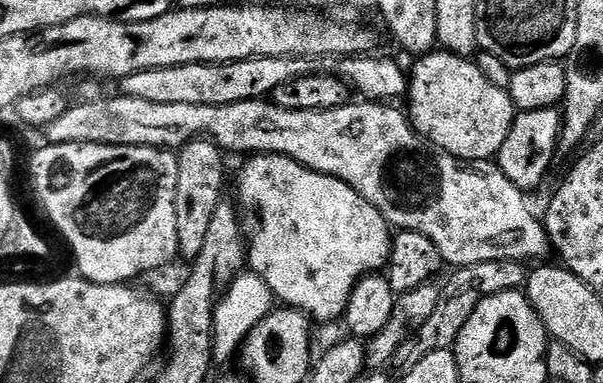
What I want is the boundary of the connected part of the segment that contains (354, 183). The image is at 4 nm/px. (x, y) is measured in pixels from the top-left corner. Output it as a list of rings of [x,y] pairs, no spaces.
[[[122,93],[116,94],[116,99],[91,99],[88,103],[79,103],[68,106],[65,113],[61,113],[61,117],[57,117],[57,121],[53,121],[53,125],[45,128],[47,135],[46,142],[50,145],[65,145],[66,143],[92,143],[93,145],[113,145],[114,147],[158,147],[160,149],[178,149],[184,143],[189,143],[193,139],[206,137],[219,146],[219,150],[224,153],[236,151],[242,157],[255,155],[284,155],[293,161],[297,161],[302,167],[307,167],[310,171],[319,171],[322,175],[331,175],[334,179],[345,181],[345,185],[349,185],[361,197],[365,197],[365,201],[369,201],[369,205],[377,208],[382,215],[391,224],[392,228],[401,231],[416,231],[417,233],[425,233],[425,237],[429,237],[429,241],[433,241],[433,245],[437,245],[437,249],[441,253],[444,264],[450,265],[452,268],[458,269],[468,267],[469,265],[477,265],[485,261],[501,261],[502,259],[512,259],[514,263],[523,263],[527,259],[539,259],[535,261],[543,261],[548,254],[552,254],[553,248],[551,240],[547,238],[546,226],[537,216],[531,212],[531,207],[527,204],[528,196],[517,189],[517,185],[513,185],[513,181],[509,181],[509,177],[505,177],[505,173],[501,173],[498,162],[489,159],[458,159],[444,151],[438,151],[427,140],[422,139],[411,125],[410,118],[402,110],[398,111],[398,106],[388,105],[383,101],[348,101],[343,107],[337,109],[325,109],[324,111],[298,111],[297,109],[285,109],[278,107],[274,101],[268,101],[266,98],[250,99],[249,101],[237,101],[233,105],[157,105],[157,101],[141,101],[141,97],[129,97]]]

